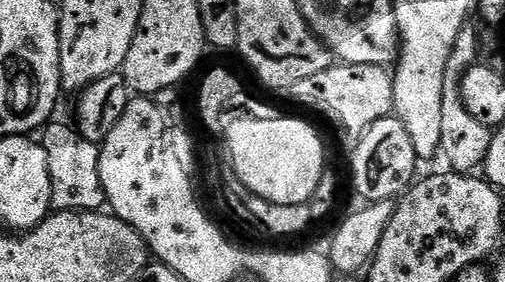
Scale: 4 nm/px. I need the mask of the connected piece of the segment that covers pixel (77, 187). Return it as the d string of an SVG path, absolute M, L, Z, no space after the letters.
M52 121L43 128L42 146L46 153L46 165L50 171L50 189L52 190L52 206L56 211L100 211L106 200L100 177L100 147L86 141L73 126Z

